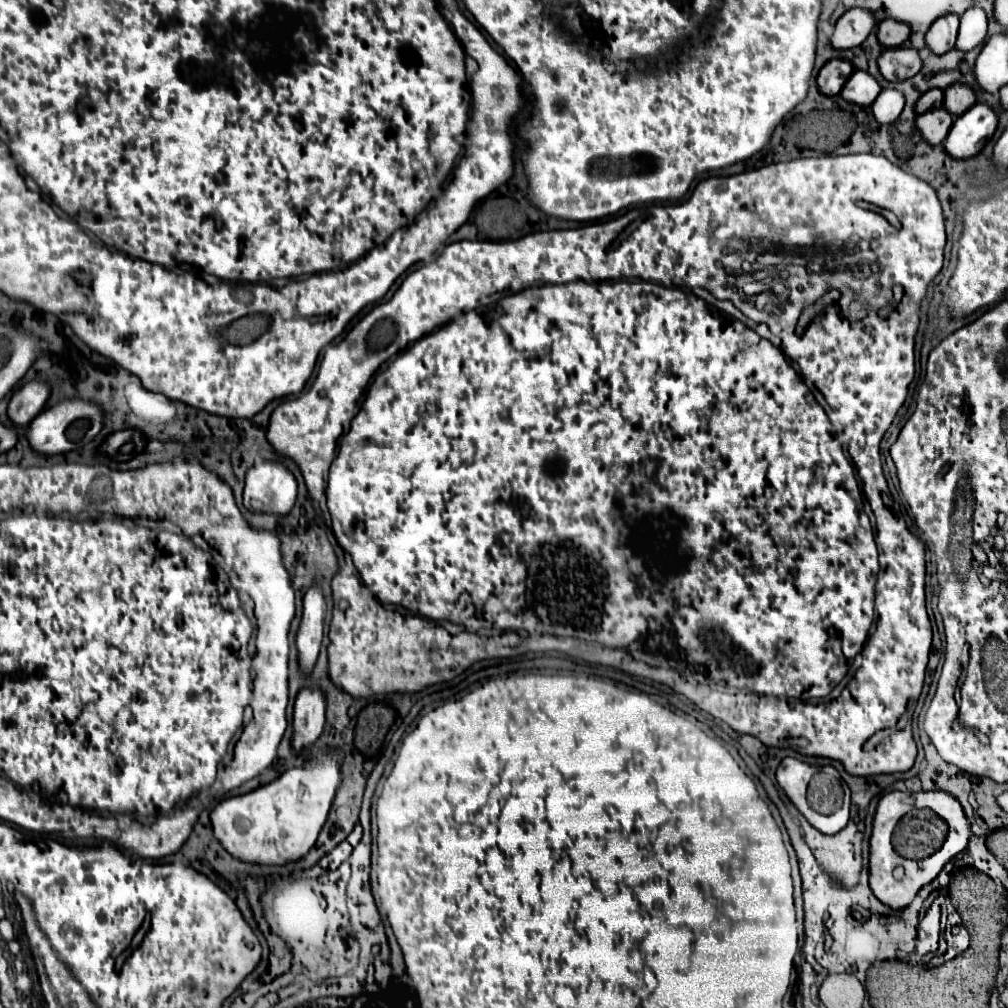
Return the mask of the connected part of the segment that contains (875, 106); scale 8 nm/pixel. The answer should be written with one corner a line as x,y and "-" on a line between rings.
881,90
881,94
871,104
871,112
879,124
891,124
899,118
905,106
905,98
897,90

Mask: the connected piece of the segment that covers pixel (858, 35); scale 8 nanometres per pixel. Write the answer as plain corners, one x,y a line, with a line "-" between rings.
853,8
837,20
835,32
831,36
831,46
835,50
855,48
855,46
865,42
865,38
873,30
873,26
875,26
875,18
869,10

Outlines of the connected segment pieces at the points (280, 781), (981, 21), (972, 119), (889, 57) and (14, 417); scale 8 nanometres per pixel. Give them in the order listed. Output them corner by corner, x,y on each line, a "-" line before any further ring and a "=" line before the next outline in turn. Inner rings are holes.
327,750
325,754
311,758
305,766
287,770
277,780
273,780
253,792
221,800
215,806
215,810
211,812
213,834
231,856
235,856
243,862
249,862
249,864
285,866
289,862
297,862
315,846
315,840
327,820
329,808
331,808
331,802
335,798
339,784
341,784
341,752
=
973,6
961,16
955,48
961,52
969,52
975,46
983,44
985,36
987,36
987,16
979,6
=
975,104
965,114
957,116
947,138
945,152
955,160
965,160
983,150
997,128
997,116
987,104
=
891,48
883,50
883,54
877,58
877,66
885,80
901,82
921,70
921,58
913,48
=
27,382
23,388
19,388
9,402
7,416
9,420
21,428
27,426
43,408
49,398
49,386
43,382

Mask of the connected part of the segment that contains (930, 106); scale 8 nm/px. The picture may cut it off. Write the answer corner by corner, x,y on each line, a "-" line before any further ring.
933,88
929,92
925,92
917,104
915,104
915,114
925,114
929,110
935,110
935,108
941,108
943,106
943,92

